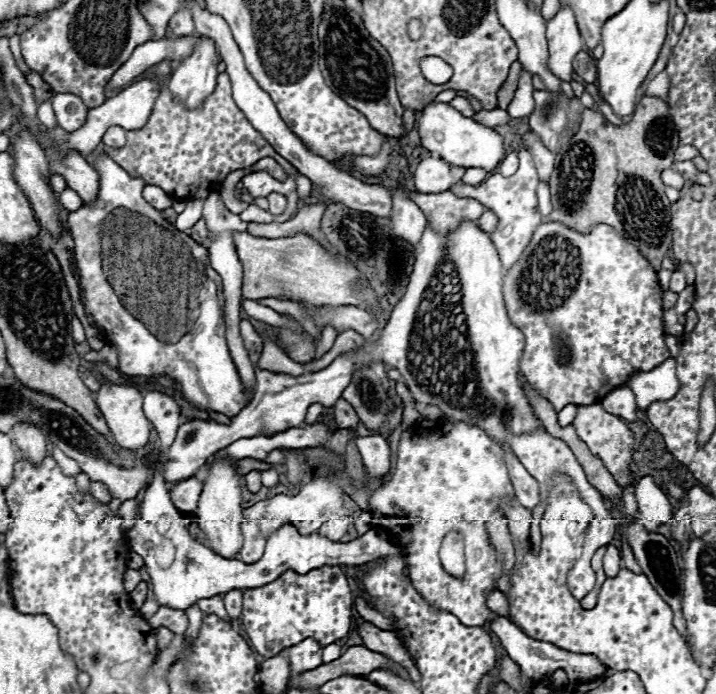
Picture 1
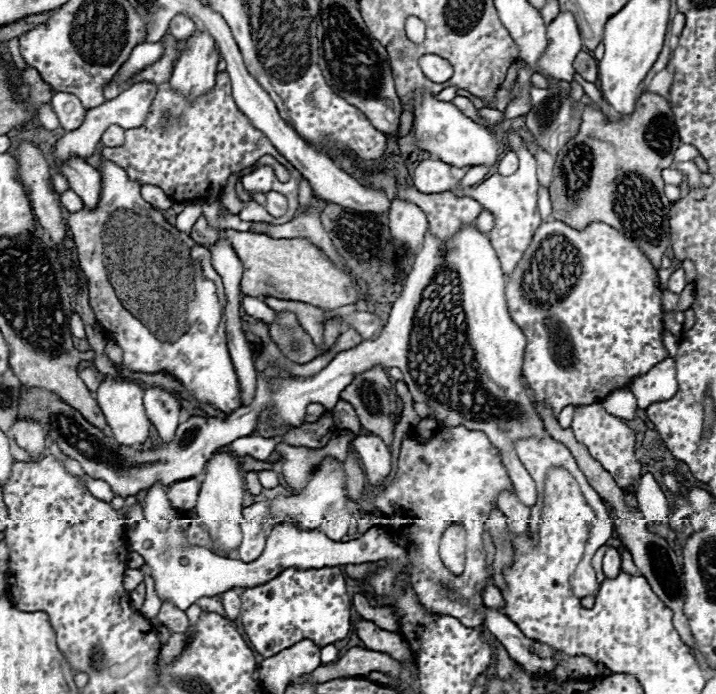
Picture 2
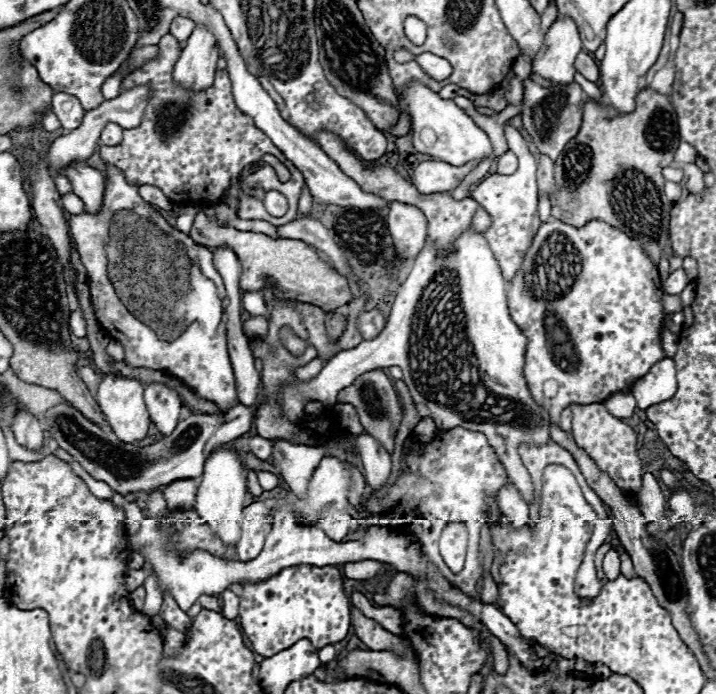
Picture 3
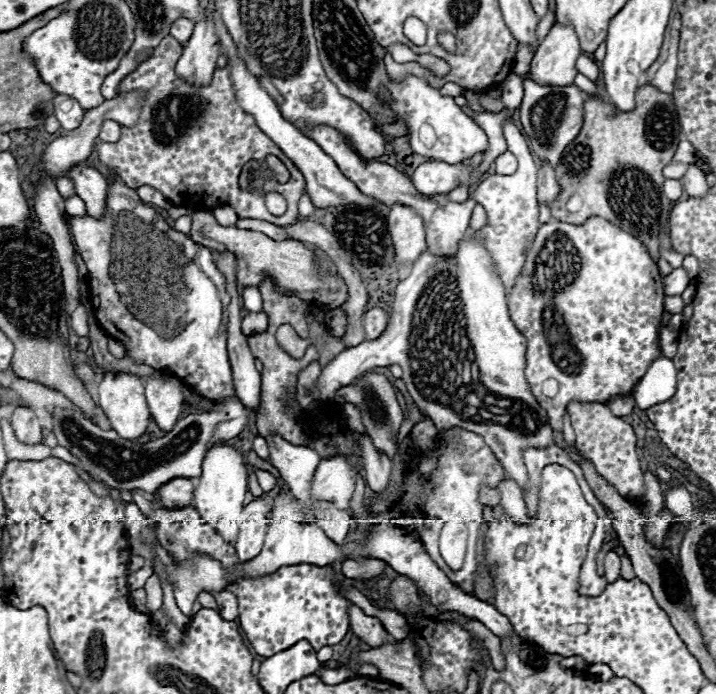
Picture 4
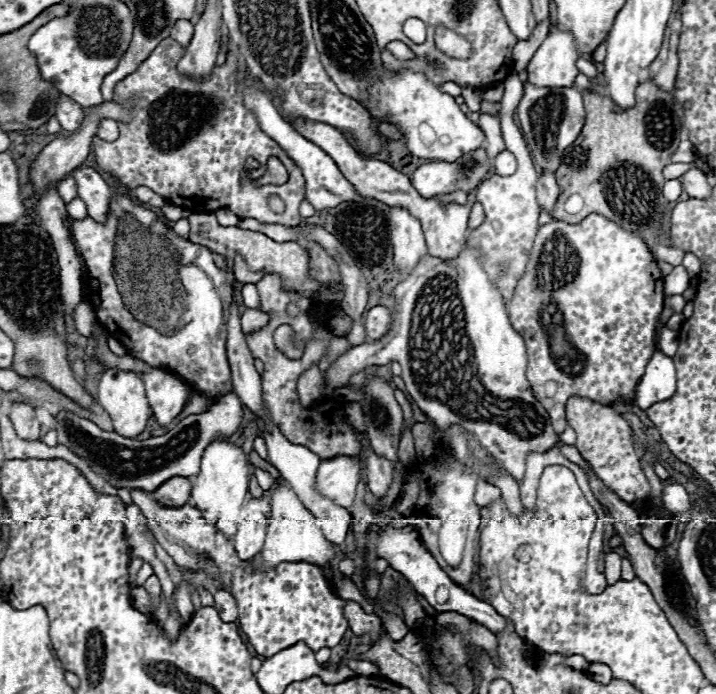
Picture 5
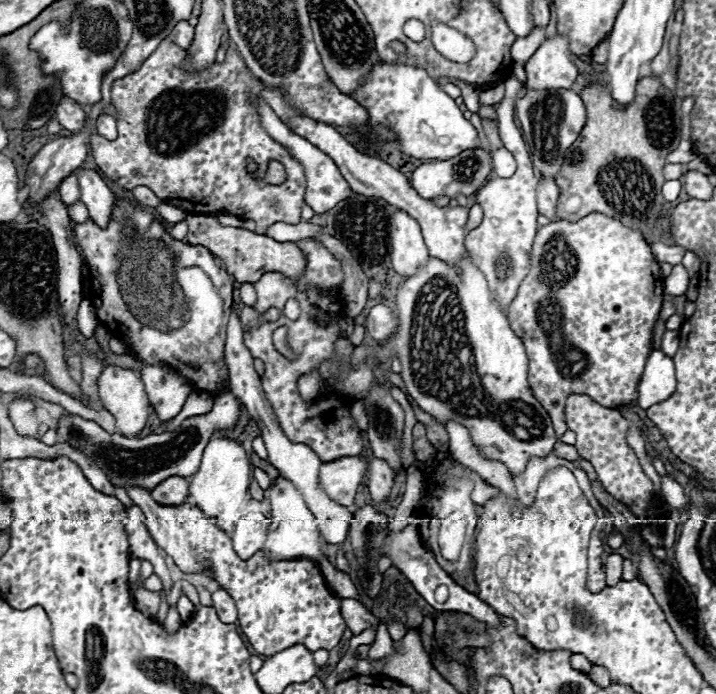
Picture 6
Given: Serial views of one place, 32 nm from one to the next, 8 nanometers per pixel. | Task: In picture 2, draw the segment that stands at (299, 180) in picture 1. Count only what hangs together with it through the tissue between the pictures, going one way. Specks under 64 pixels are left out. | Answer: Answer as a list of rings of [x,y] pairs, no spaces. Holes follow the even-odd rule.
[[[306,178],[300,180],[300,208],[308,208],[310,206],[310,200],[312,200],[312,188],[308,184]]]

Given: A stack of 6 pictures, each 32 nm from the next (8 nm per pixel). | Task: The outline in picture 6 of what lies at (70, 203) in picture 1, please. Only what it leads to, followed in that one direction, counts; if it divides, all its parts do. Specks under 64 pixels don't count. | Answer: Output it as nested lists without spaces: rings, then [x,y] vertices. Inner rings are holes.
[[[76,200],[74,204],[68,206],[68,214],[70,214],[70,218],[74,222],[86,222],[88,220],[88,210],[86,210],[86,206],[80,200]]]

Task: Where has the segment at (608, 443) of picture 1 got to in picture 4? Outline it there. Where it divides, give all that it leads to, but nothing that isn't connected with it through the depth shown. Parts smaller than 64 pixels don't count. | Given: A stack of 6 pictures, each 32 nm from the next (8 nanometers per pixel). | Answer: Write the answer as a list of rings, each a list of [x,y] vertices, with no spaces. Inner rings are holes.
[[[570,402],[568,412],[572,418],[572,428],[576,432],[576,448],[588,460],[592,460],[598,474],[602,474],[612,486],[616,486],[626,500],[638,504],[644,492],[644,474],[636,456],[636,434],[632,426],[614,416],[604,404],[598,402]]]

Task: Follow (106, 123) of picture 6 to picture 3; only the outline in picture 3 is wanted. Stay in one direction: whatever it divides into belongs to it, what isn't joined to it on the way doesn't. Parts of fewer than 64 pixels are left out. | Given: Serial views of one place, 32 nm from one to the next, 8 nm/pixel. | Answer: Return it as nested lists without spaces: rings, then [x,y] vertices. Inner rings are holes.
[[[108,124],[100,136],[100,144],[116,146],[122,142],[122,128],[118,124]]]

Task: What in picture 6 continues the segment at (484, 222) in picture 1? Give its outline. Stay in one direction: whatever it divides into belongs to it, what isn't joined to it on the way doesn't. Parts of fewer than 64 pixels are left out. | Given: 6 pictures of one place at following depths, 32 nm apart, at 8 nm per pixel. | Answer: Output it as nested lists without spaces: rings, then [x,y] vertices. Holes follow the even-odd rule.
[[[474,204],[474,206],[470,208],[470,216],[468,216],[468,222],[466,222],[466,232],[474,230],[480,222],[482,222],[482,208],[480,208],[478,204]]]

